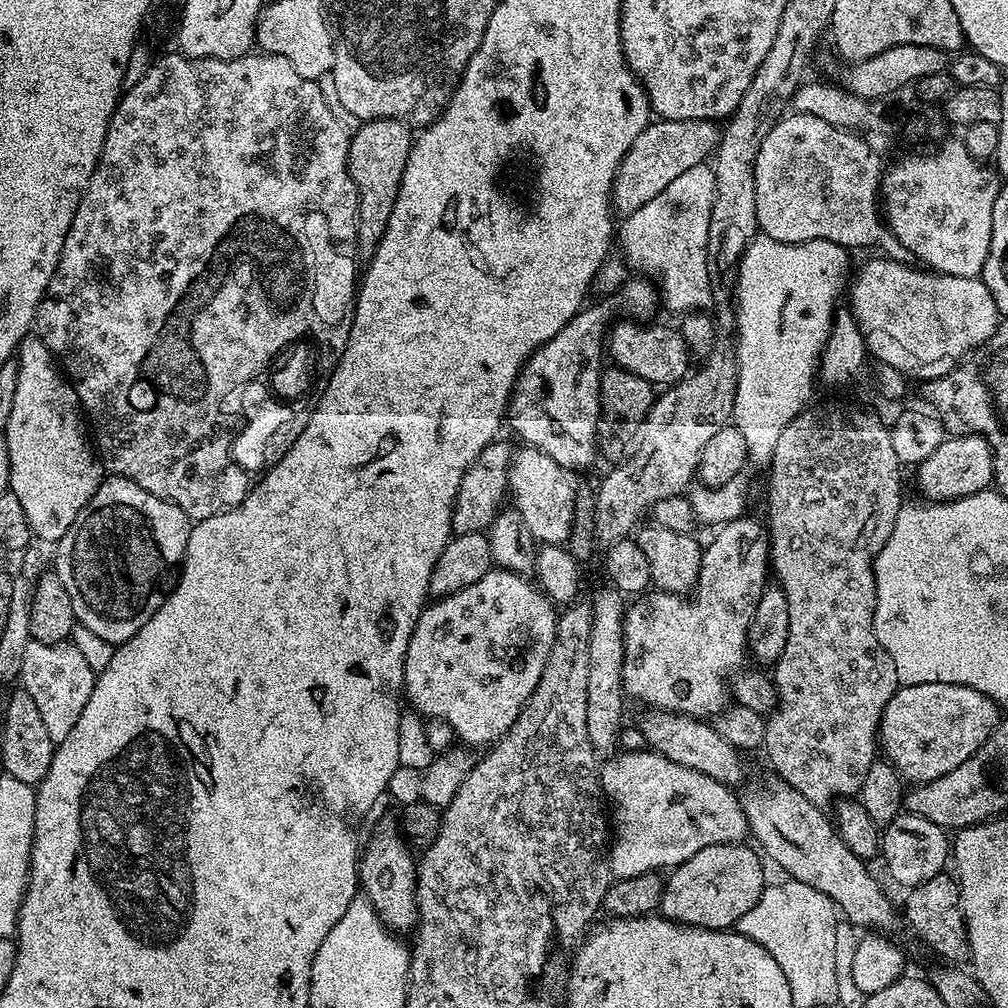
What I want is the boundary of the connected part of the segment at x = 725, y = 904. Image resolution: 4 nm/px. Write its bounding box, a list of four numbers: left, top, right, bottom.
[658,842,766,930]

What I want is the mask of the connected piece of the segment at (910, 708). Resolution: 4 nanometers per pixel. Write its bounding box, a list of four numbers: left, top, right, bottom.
[878,682,1001,785]

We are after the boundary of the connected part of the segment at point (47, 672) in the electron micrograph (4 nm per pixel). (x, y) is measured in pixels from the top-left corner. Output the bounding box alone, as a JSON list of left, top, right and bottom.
[18,638,97,744]

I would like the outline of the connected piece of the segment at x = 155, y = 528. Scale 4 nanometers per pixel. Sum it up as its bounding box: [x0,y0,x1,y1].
[54,475,192,646]

